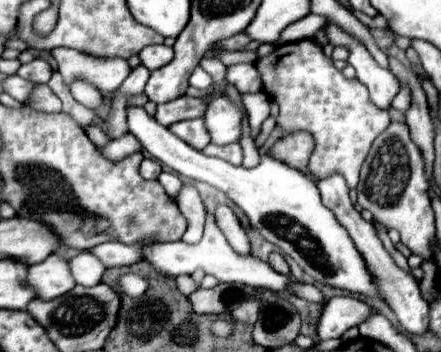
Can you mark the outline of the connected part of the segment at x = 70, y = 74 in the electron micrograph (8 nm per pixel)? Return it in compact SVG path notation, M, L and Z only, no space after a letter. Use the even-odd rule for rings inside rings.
M55 48L51 50L53 60L59 66L63 82L67 86L85 82L97 88L101 94L113 92L131 72L131 66L123 58L93 58L79 50Z

